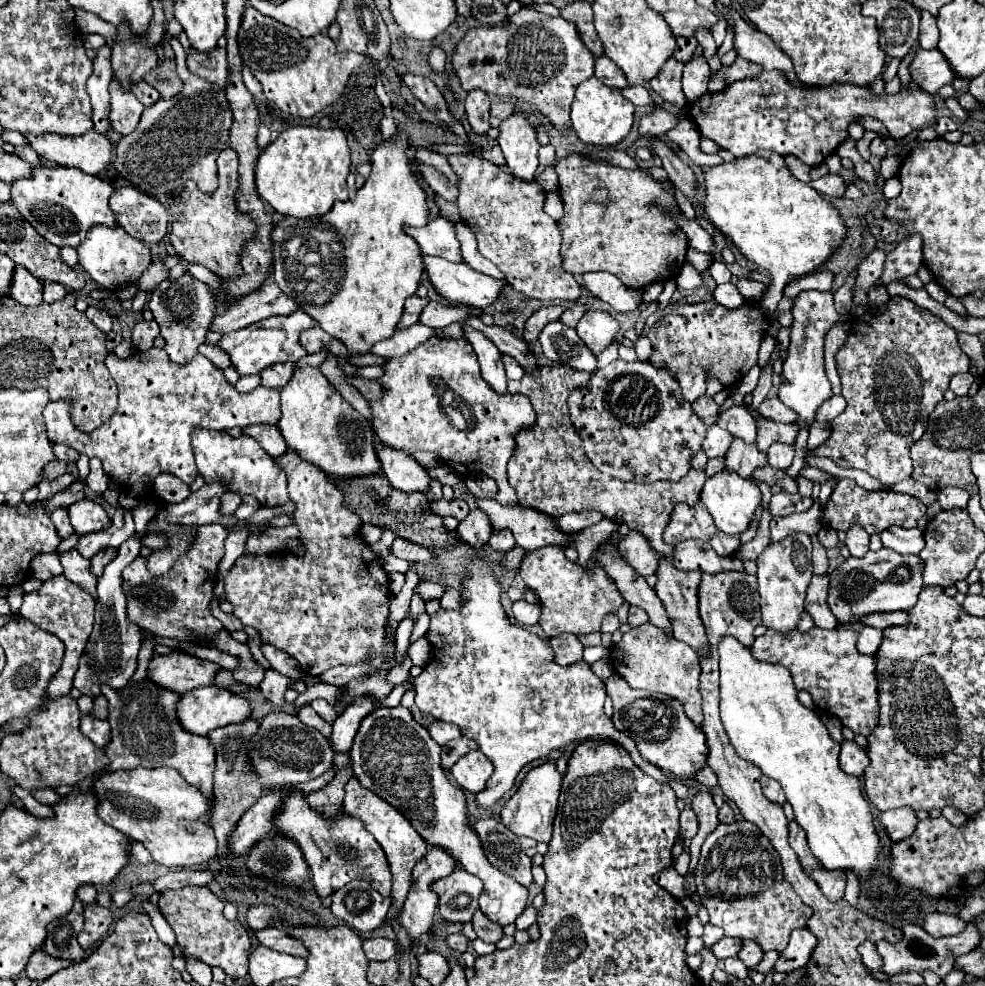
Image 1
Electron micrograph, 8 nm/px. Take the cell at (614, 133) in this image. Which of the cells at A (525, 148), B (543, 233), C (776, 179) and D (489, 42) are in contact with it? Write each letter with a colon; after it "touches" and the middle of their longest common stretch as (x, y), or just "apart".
A: apart
B: apart
C: apart
D: touches (573, 100)

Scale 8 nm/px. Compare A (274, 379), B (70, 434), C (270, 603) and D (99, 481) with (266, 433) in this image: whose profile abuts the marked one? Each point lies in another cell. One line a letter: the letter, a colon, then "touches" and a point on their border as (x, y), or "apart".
A: apart
B: touches (259, 424)
C: touches (282, 456)
D: apart

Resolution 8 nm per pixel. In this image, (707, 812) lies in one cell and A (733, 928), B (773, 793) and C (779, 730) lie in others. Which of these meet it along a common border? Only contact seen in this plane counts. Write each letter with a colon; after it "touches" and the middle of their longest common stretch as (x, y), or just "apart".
A: touches (702, 845)
B: apart
C: apart

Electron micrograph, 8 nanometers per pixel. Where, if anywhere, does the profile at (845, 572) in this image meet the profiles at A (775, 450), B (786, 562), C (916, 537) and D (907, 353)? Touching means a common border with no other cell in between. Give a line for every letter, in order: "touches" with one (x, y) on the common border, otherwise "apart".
A: apart
B: apart
C: touches (900, 553)
D: apart

